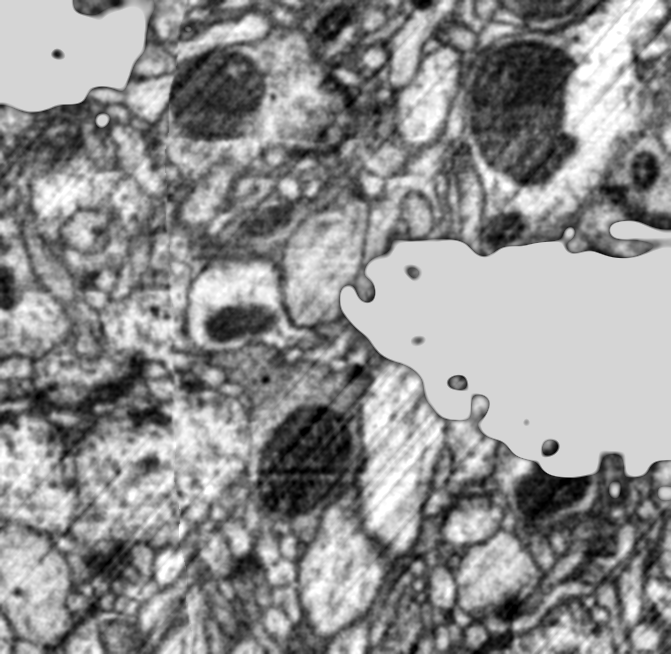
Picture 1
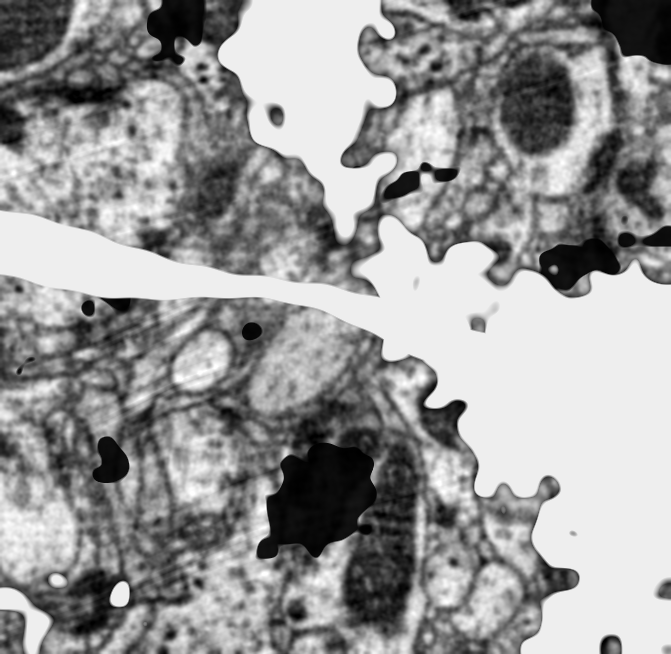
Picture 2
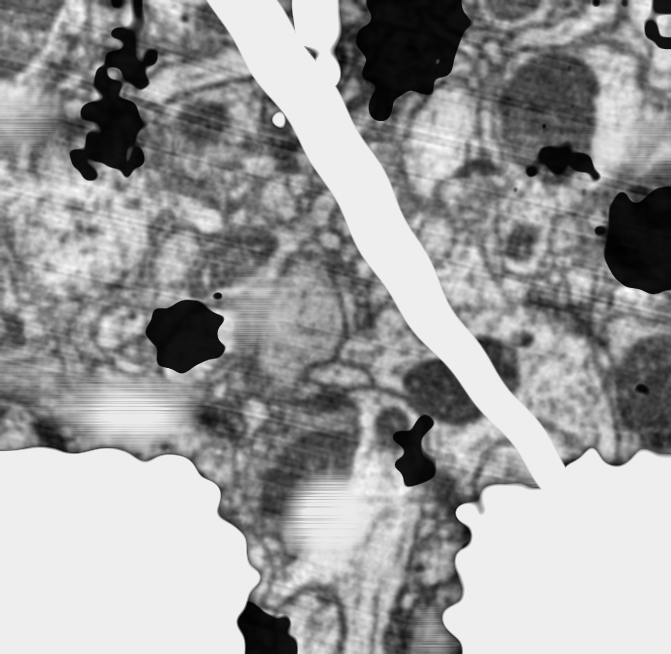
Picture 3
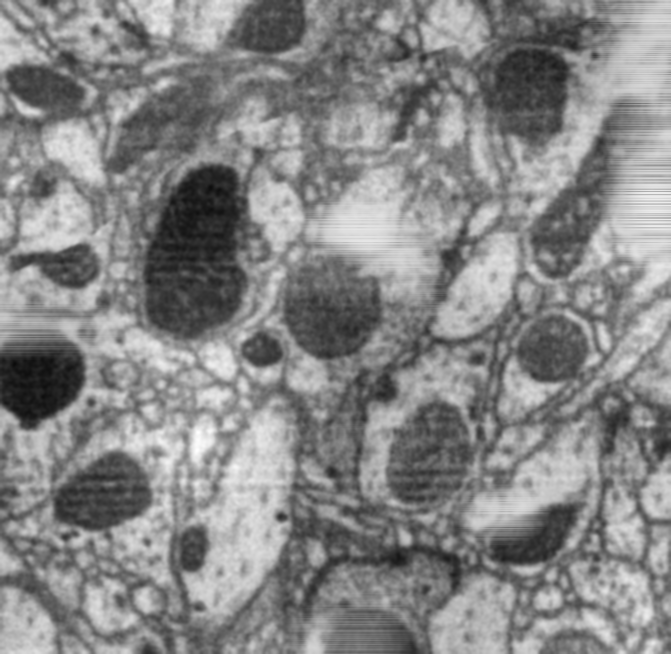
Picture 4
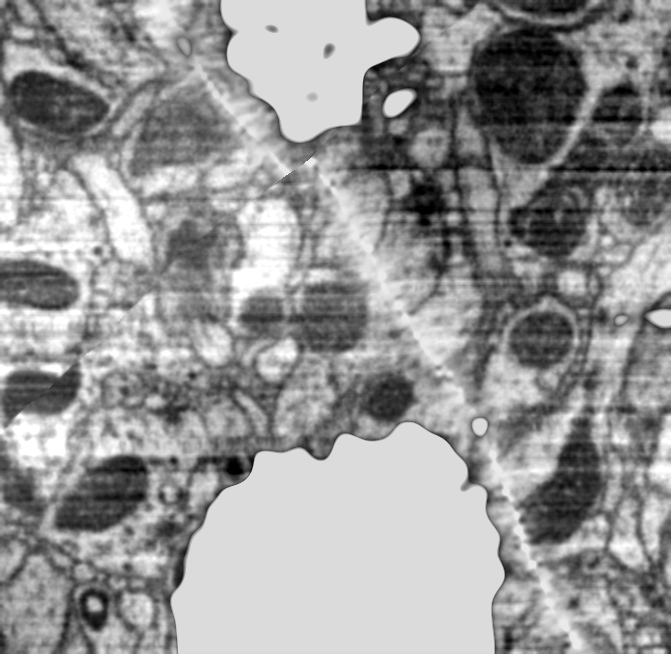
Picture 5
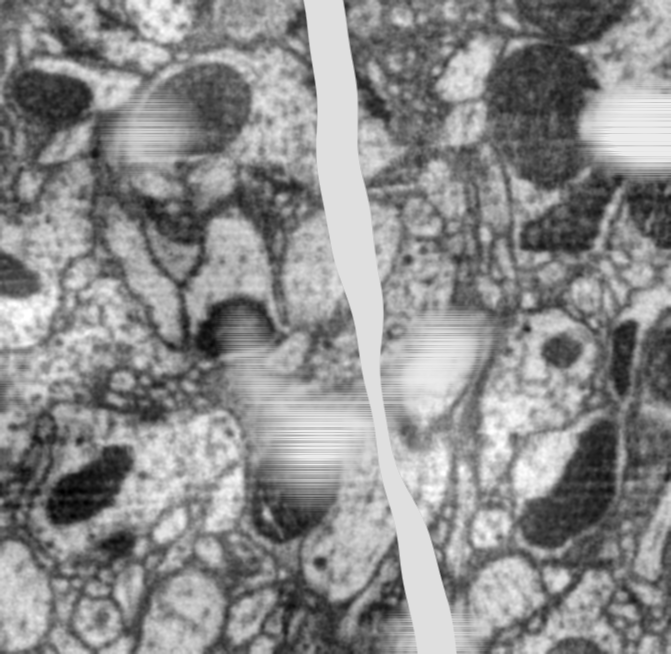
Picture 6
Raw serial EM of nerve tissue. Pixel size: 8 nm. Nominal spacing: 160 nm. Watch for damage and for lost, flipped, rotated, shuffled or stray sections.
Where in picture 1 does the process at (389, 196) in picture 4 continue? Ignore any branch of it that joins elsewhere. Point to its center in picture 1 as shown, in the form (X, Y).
(321, 261)

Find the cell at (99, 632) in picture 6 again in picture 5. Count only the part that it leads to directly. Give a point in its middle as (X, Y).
(138, 607)

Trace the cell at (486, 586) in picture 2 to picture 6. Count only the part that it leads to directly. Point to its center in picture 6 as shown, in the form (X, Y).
(509, 590)

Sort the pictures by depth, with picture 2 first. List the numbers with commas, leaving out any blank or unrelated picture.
2, 3, 1, 6, 5, 4

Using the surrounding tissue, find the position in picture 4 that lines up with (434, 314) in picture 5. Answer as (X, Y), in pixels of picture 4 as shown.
(443, 324)

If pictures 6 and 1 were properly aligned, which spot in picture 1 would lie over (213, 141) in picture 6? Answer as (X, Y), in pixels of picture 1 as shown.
(226, 123)

